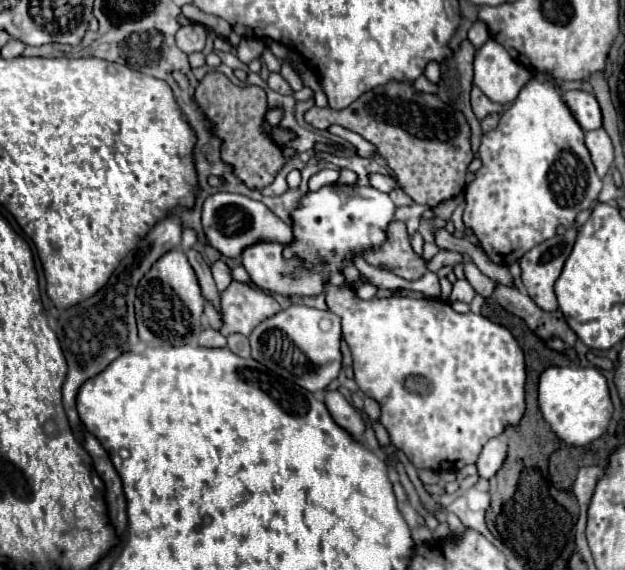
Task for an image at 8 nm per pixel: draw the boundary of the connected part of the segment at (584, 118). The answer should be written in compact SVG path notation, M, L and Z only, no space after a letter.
M576 89L576 91L566 91L562 95L562 99L564 99L566 107L570 109L570 113L574 115L574 119L578 121L578 125L584 131L602 127L602 113L600 113L598 101L592 93Z

